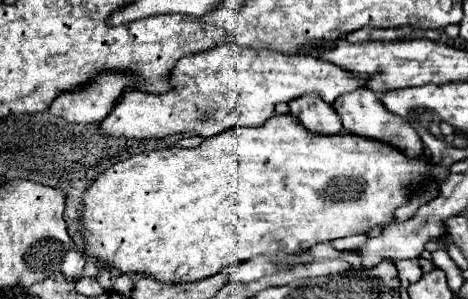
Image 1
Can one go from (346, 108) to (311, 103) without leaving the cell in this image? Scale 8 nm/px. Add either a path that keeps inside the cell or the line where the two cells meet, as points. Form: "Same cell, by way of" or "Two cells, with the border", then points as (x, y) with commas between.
Two cells, with the border (331, 105), (335, 109), (335, 112), (339, 115), (339, 118), (341, 119), (344, 132)

